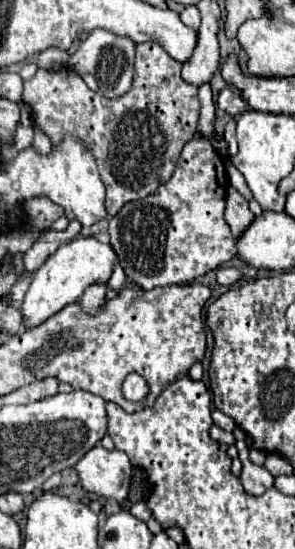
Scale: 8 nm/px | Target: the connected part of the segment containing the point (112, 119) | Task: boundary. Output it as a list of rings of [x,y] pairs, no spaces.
[[[151,41],[137,45],[133,87],[129,93],[117,99],[107,99],[101,97],[101,93],[93,93],[81,81],[81,77],[73,73],[73,69],[61,69],[61,71],[39,69],[33,79],[25,81],[23,101],[33,109],[35,127],[41,127],[41,131],[51,139],[53,145],[61,143],[65,135],[73,135],[91,149],[91,153],[99,163],[101,179],[107,187],[105,207],[109,215],[115,215],[125,203],[143,199],[149,193],[153,193],[159,185],[163,185],[173,175],[183,145],[189,141],[189,137],[197,133],[197,119],[199,119],[197,87],[185,85],[185,81],[181,81],[181,63],[169,57],[165,49],[161,49],[161,45]]]

